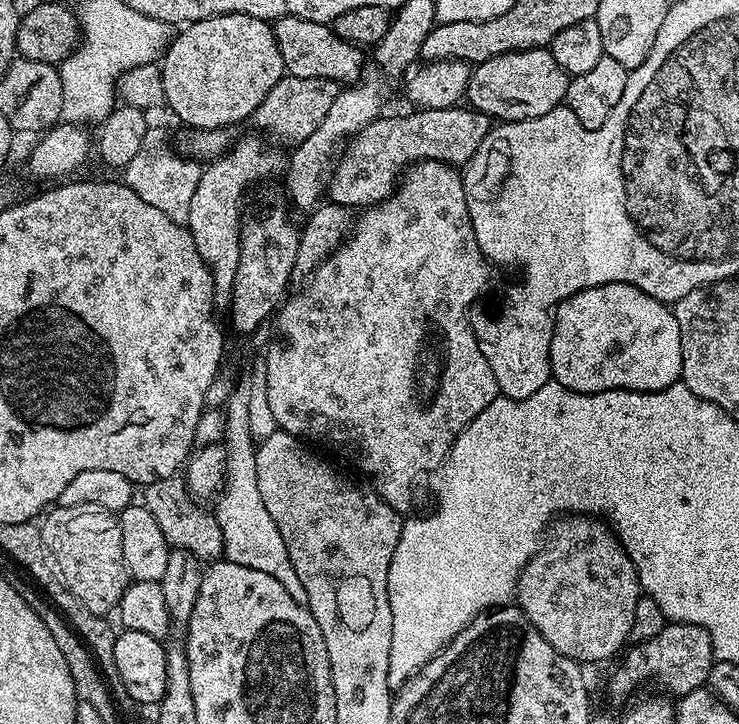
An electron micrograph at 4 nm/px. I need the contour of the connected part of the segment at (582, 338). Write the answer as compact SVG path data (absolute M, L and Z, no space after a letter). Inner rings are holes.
M610 282L602 286L594 286L566 298L561 304L556 305L554 309L554 319L551 321L552 337L550 338L550 366L552 367L552 380L560 384L563 388L568 388L571 392L605 392L621 388L631 392L657 392L666 390L671 384L677 383L682 374L682 338L678 330L676 313L669 305L655 300L650 294L638 290L629 284L622 282Z

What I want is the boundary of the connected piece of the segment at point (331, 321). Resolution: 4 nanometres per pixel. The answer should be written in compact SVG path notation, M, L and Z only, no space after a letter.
M419 160L404 173L396 191L388 199L359 213L354 231L324 263L317 266L307 281L308 288L302 289L297 296L289 295L279 309L280 332L284 340L276 340L269 346L266 359L266 395L270 398L270 410L274 414L277 429L288 432L301 442L312 446L321 444L345 456L358 471L365 472L372 479L371 487L395 512L408 514L412 508L412 483L416 476L423 472L435 473L462 429L471 420L478 418L478 414L482 414L482 410L486 410L486 406L490 406L490 402L494 402L498 395L494 370L488 365L482 340L476 337L472 320L468 317L472 303L488 284L488 268L489 261L485 260L478 246L478 238L474 238L474 226L466 206L463 175L453 165L443 164L441 160Z

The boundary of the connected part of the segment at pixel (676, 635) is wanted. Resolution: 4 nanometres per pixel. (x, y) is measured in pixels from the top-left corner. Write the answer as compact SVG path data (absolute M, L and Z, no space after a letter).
M671 622L665 623L664 628L649 640L633 643L623 656L624 661L617 666L616 673L608 684L609 698L616 704L621 703L620 705L625 703L623 700L627 696L634 695L643 684L648 684L651 680L657 680L666 691L673 692L668 694L676 698L690 694L690 690L703 688L708 683L710 670L716 660L710 634L702 626Z

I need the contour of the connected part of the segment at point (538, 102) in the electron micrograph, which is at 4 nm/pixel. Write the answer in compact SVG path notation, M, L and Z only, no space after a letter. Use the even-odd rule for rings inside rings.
M523 48L517 52L498 54L498 58L475 65L470 74L466 100L477 112L500 122L529 120L565 103L569 79L568 73L558 66L548 48Z

